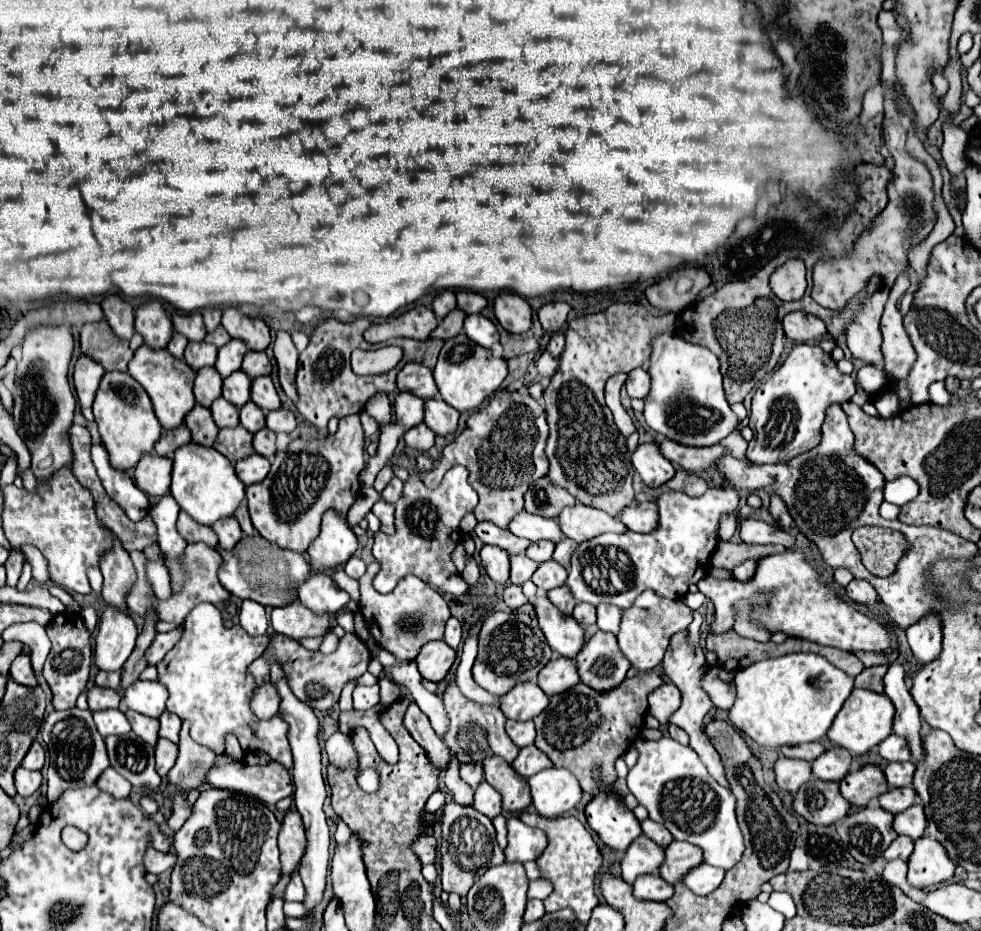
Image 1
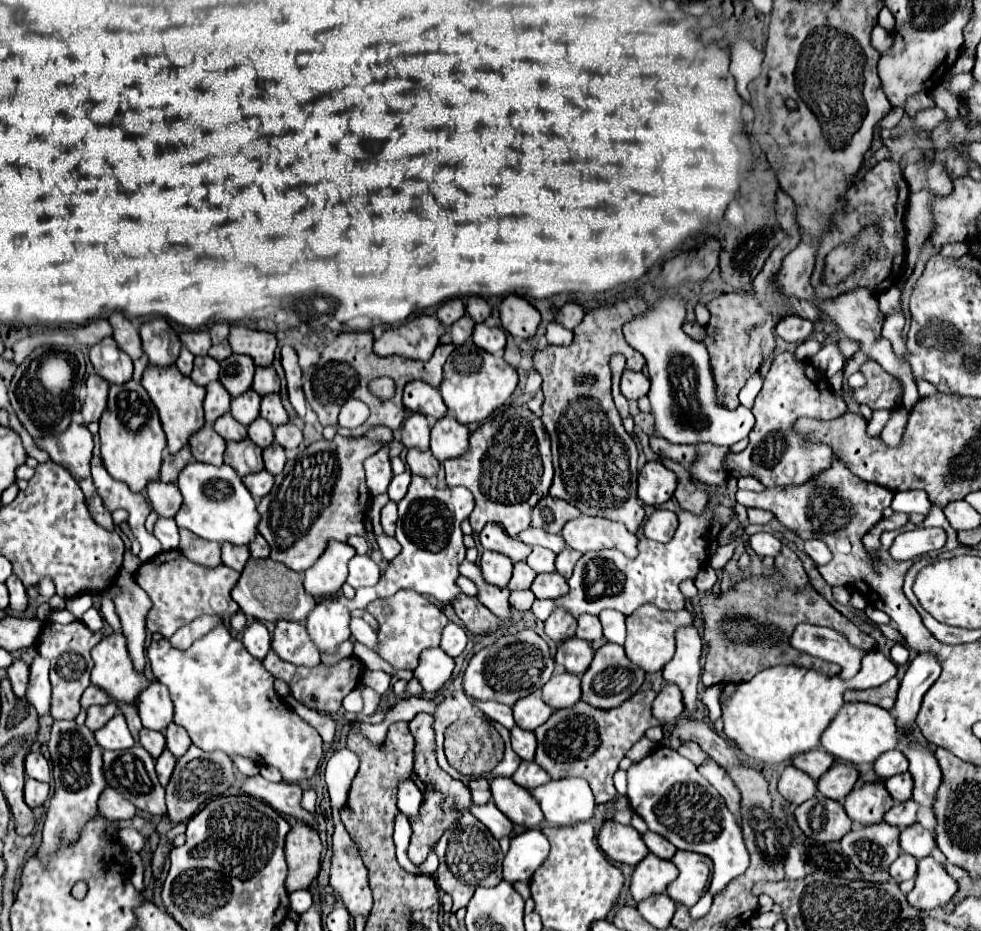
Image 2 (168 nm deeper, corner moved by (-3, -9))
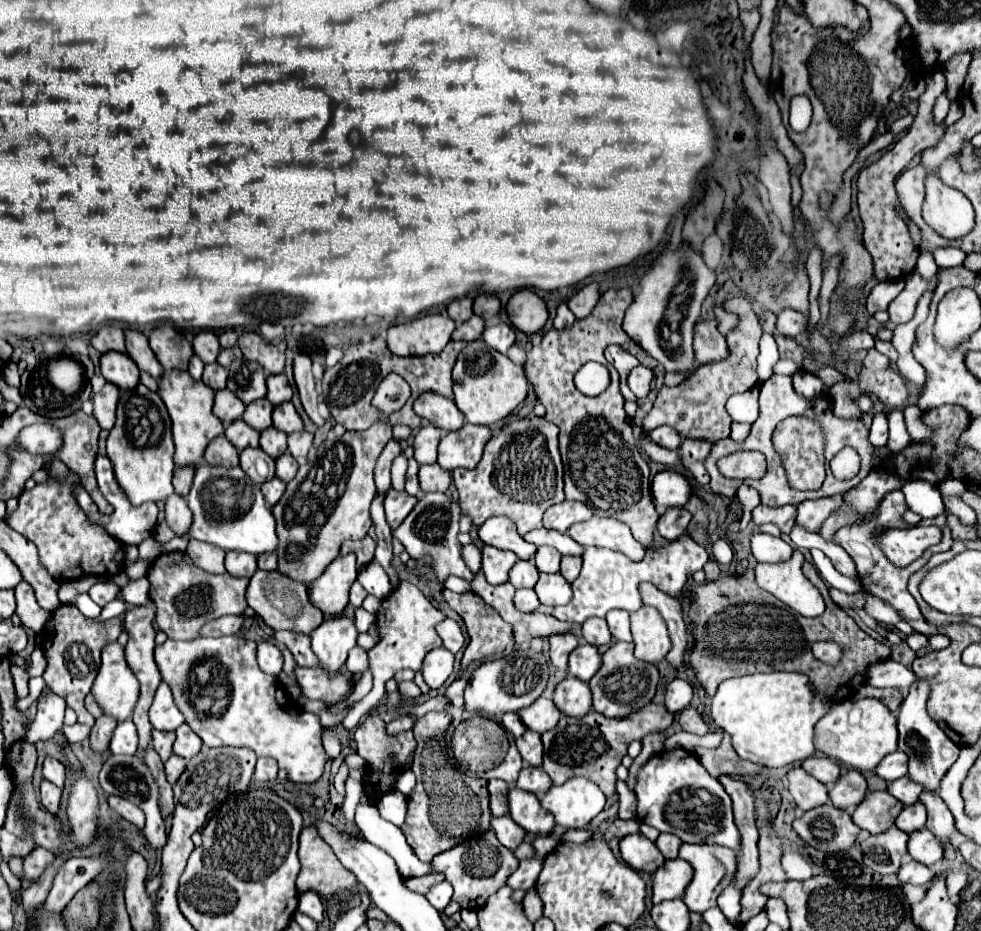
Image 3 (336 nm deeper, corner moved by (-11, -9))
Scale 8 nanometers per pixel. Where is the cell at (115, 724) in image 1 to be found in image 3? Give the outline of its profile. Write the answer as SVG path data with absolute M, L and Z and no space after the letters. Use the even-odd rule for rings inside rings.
M131 720L117 724L111 740L111 754L135 754L137 752L137 730Z

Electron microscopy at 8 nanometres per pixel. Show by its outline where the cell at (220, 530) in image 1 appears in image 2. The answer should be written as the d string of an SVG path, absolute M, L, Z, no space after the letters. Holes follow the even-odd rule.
M227 542L221 548L221 560L225 566L241 572L245 562L249 558L249 548L247 546L227 546Z

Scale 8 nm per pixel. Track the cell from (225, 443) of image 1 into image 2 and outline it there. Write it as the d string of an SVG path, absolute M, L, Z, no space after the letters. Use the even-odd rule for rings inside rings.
M245 438L241 442L227 442L225 464L235 468L235 472L239 476L247 476L251 472L259 472L259 470L263 470L261 448L255 446L249 438Z

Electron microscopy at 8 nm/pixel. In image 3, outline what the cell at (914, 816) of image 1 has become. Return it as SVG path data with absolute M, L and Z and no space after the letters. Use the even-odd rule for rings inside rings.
M917 830L909 838L909 854L915 862L921 862L925 866L933 866L943 858L943 846L941 842L927 830Z

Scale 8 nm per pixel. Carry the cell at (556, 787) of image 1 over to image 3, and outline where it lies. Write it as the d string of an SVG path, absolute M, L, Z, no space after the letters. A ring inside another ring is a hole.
M571 778L561 786L553 786L543 796L541 806L551 812L563 828L587 828L605 808L605 796L591 780Z

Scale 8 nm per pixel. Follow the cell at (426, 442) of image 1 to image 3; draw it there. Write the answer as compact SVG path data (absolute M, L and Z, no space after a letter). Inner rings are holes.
M425 464L419 468L419 482L423 492L447 492L451 484L451 474L439 464Z

